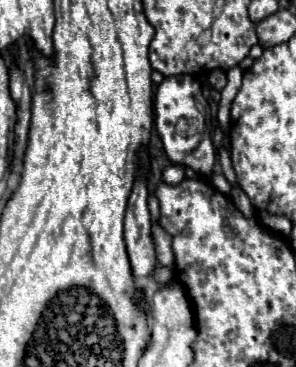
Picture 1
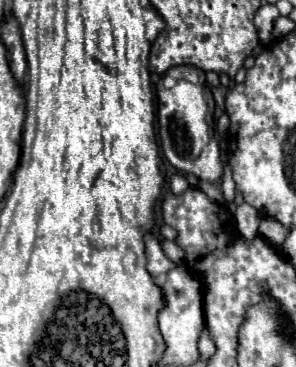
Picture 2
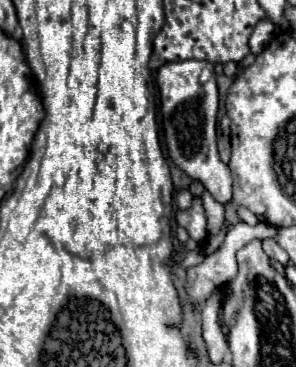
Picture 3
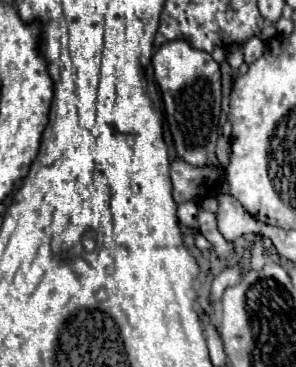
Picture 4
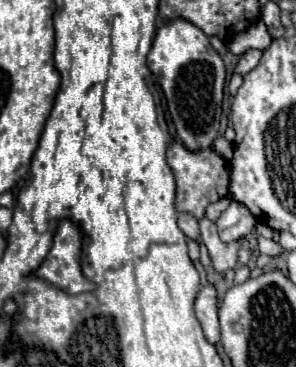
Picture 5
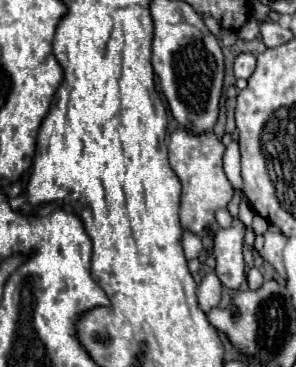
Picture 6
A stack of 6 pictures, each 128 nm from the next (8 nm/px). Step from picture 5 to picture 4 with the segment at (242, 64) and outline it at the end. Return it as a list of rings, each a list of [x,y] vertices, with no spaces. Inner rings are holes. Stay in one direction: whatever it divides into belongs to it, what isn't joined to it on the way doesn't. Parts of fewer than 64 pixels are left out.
[[[252,36],[246,44],[244,44],[244,62],[252,64],[254,60],[258,60],[264,54],[264,42],[258,36]]]

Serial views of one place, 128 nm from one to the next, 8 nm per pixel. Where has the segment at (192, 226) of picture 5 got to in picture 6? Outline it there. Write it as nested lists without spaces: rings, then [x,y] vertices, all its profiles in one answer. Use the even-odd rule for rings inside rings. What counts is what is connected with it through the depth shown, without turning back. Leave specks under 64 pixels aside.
[[[184,232],[184,238],[182,238],[182,246],[184,246],[184,254],[188,260],[192,258],[198,258],[198,254],[202,252],[202,238],[196,236],[194,232]]]

